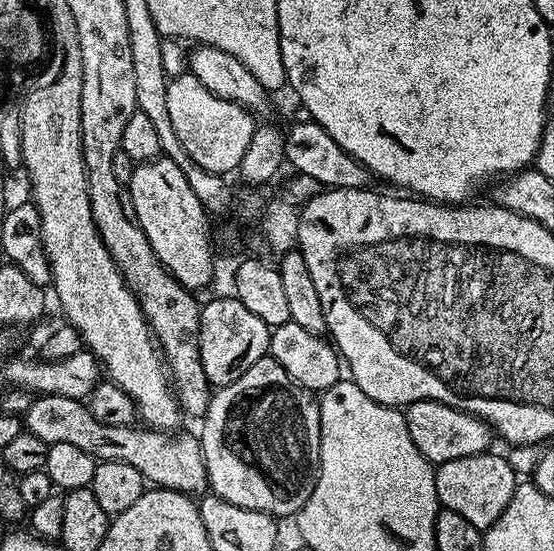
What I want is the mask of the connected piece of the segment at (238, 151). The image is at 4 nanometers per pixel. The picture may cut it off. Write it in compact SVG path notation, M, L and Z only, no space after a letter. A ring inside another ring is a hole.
M187 71L168 81L166 100L174 132L194 163L198 163L207 172L221 175L228 175L231 169L232 172L239 170L242 155L246 155L246 147L250 147L250 139L256 130L257 122L254 120L253 114L249 113L247 109L243 109L238 103L218 99L218 95L206 91L206 87L202 87L202 83L198 83L196 76Z

